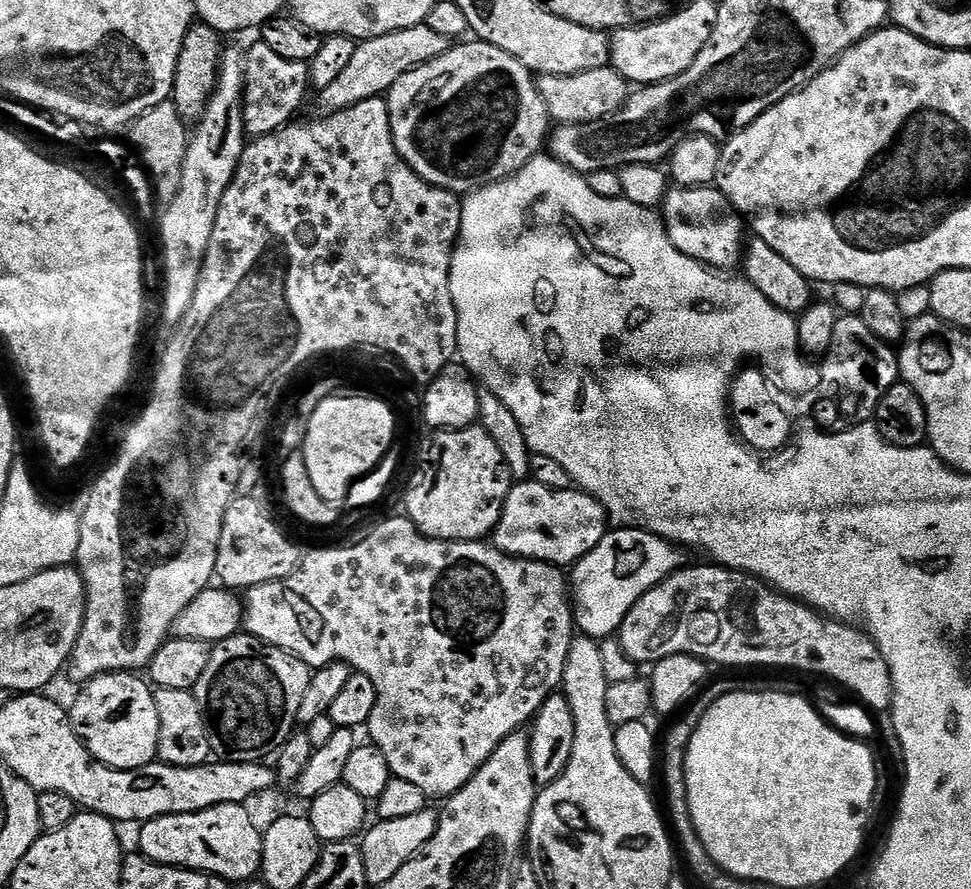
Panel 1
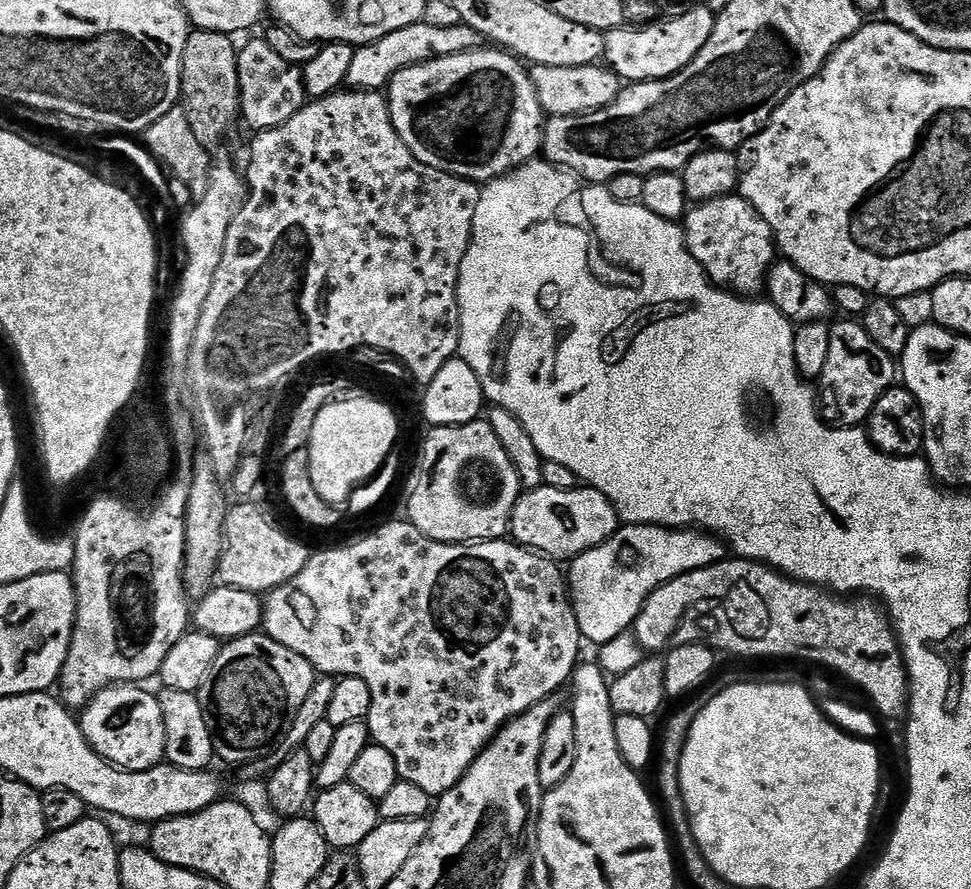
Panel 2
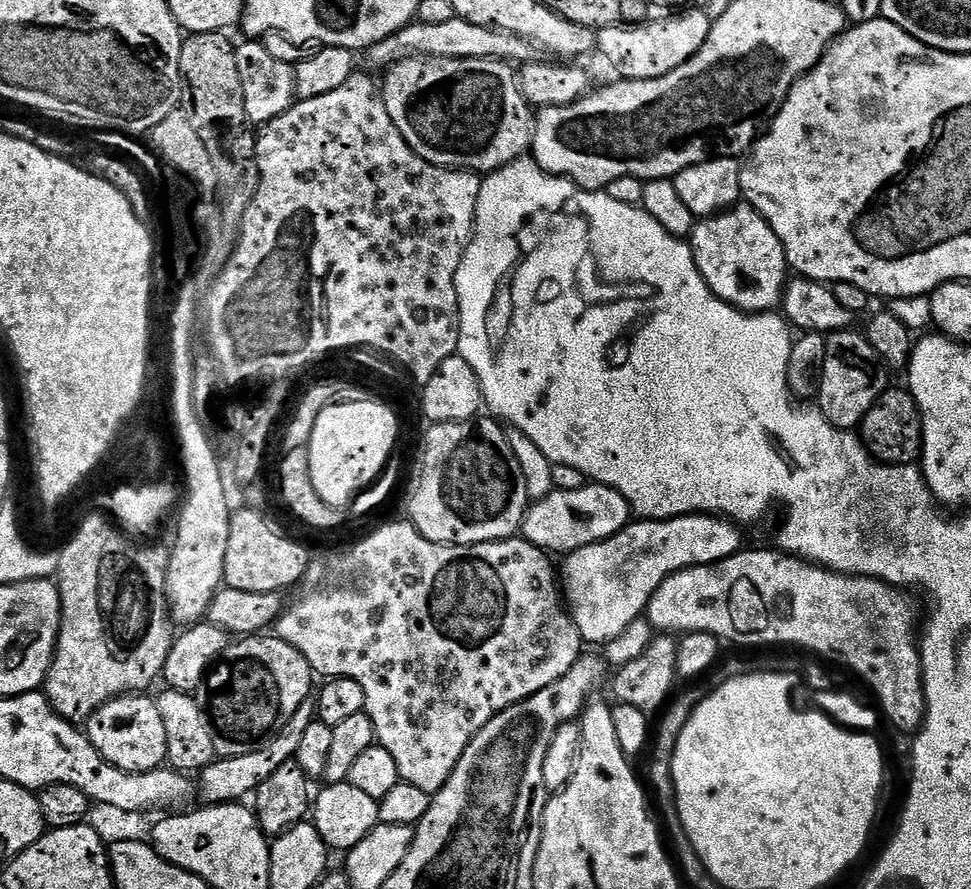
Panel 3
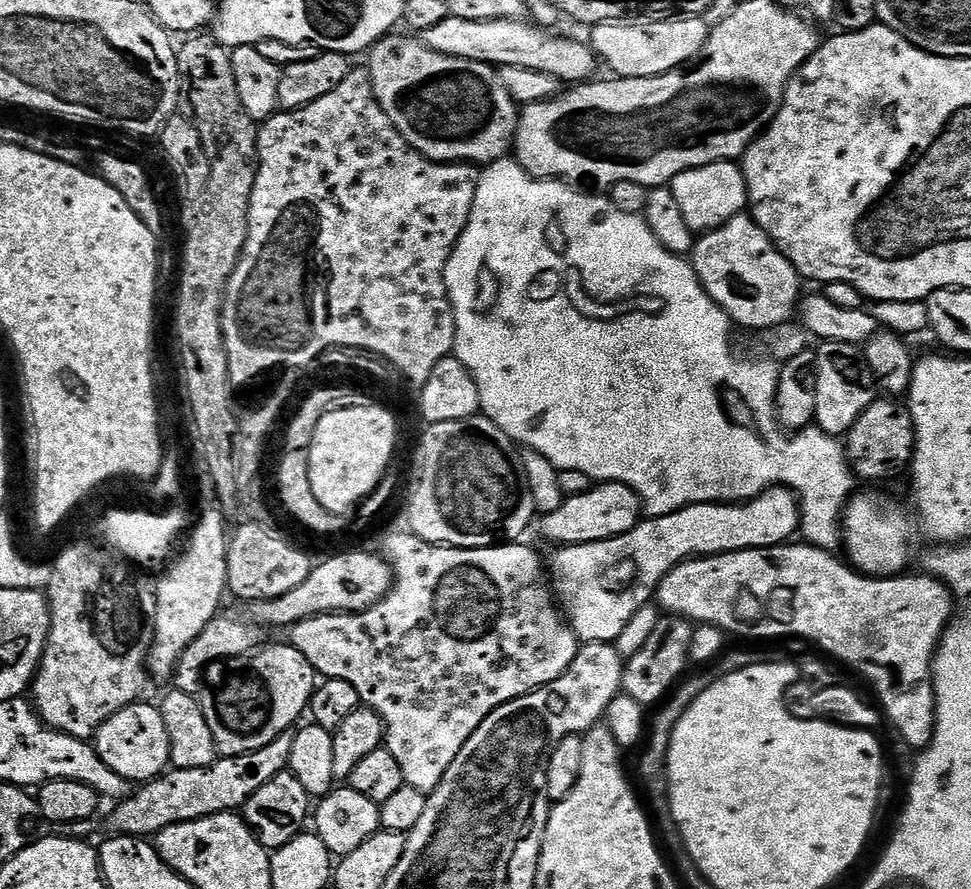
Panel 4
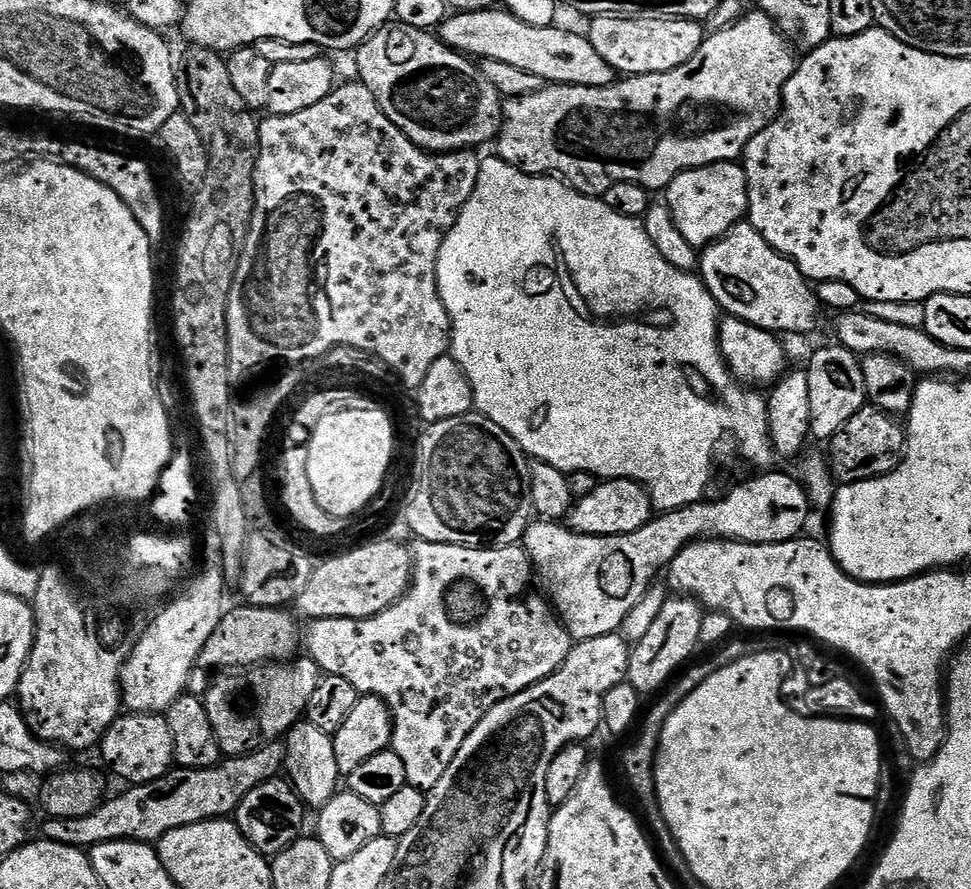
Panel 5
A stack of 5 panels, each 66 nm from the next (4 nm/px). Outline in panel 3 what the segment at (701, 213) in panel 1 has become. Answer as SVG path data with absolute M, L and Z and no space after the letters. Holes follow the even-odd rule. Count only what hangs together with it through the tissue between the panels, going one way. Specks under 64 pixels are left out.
M737 202L731 208L726 208L722 212L717 212L714 216L701 219L693 228L690 237L692 245L692 257L696 259L698 270L702 278L708 284L708 289L718 298L725 300L727 304L734 305L741 312L771 312L781 307L784 299L784 285L790 279L790 265L782 242L778 234L754 210L754 206L747 202Z

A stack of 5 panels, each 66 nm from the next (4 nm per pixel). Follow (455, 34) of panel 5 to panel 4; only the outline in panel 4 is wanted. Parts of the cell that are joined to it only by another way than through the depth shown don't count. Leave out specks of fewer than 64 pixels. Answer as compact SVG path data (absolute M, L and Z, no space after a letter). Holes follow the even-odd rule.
M449 14L438 26L422 33L422 43L438 54L462 58L470 62L482 62L509 68L518 66L526 70L538 70L550 74L565 85L575 86L591 81L597 75L598 57L587 43L567 40L564 36L546 34L545 29L535 23L518 20L471 20Z

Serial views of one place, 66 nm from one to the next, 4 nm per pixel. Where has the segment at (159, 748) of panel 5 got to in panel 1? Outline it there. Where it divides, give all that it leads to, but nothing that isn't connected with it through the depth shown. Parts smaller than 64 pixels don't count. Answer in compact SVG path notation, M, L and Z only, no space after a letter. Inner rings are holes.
M107 672L96 676L83 685L84 688L70 704L72 729L88 748L89 754L106 766L125 772L141 768L157 759L158 750L158 706L152 697L153 689L147 679L130 672Z

